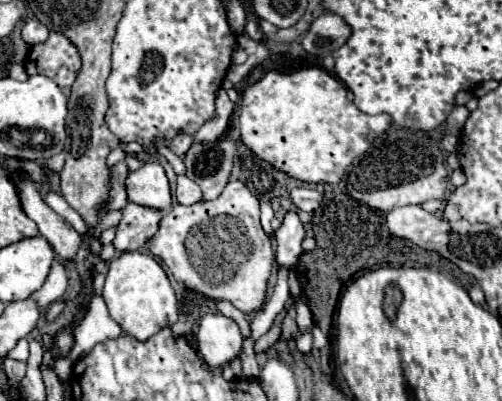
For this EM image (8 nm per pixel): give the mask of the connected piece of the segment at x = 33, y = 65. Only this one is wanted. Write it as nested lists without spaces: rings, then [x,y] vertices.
[[[51,33],[45,43],[33,45],[25,63],[25,71],[29,75],[41,73],[53,79],[63,91],[73,85],[79,69],[81,57],[71,41],[61,33]]]

